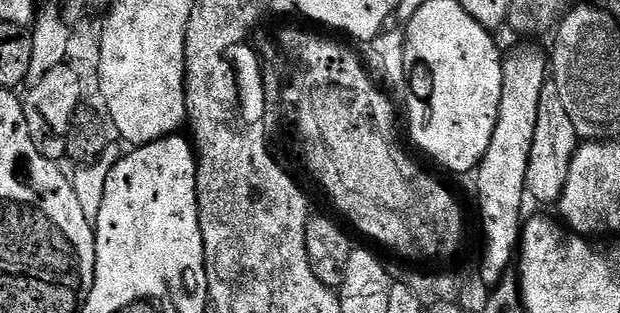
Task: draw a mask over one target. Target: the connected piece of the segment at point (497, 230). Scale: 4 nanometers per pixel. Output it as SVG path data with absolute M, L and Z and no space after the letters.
M519 42L521 44L506 51L503 64L503 93L499 104L499 118L496 120L495 131L491 136L491 145L487 148L487 154L481 159L481 163L475 172L477 176L477 192L479 194L479 208L481 210L481 226L485 238L483 258L479 276L487 288L494 288L507 274L508 268L517 254L521 230L523 227L523 215L521 208L523 200L527 198L526 176L527 166L530 164L531 147L534 146L535 127L539 114L539 99L545 89L549 78L549 56L535 42Z

